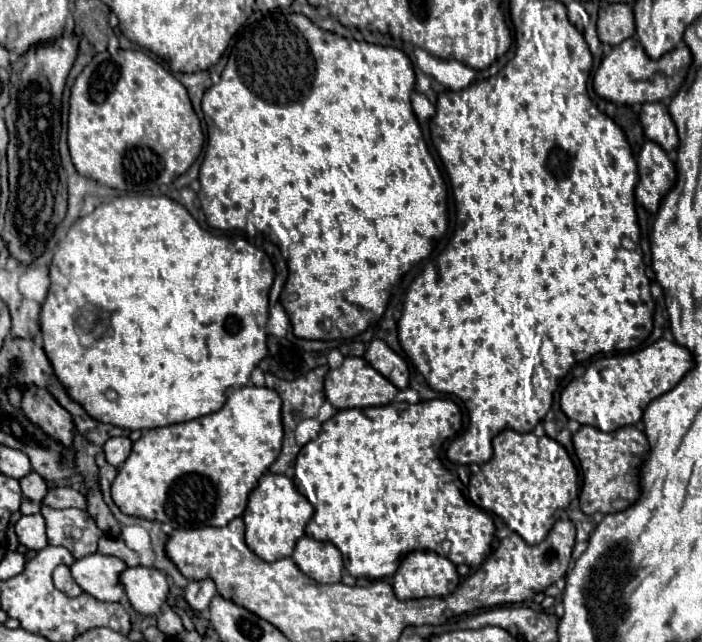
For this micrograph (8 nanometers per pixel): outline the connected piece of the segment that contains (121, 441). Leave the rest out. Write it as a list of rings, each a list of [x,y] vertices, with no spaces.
[[[109,438],[103,446],[103,452],[109,464],[121,466],[131,452],[131,440],[129,438]]]

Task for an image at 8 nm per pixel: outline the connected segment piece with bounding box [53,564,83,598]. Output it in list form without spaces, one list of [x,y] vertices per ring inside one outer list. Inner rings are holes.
[[[61,564],[61,566],[57,566],[55,568],[55,572],[53,572],[53,582],[55,582],[55,588],[57,590],[61,590],[63,594],[67,594],[67,596],[75,596],[75,594],[81,594],[83,590],[77,586],[77,582],[71,578],[71,572],[69,572],[69,568],[65,566],[65,564]]]

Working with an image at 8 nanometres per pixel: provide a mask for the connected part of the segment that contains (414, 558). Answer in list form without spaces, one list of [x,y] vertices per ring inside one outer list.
[[[411,552],[403,558],[393,578],[393,588],[399,600],[447,596],[459,584],[455,564],[437,552]]]

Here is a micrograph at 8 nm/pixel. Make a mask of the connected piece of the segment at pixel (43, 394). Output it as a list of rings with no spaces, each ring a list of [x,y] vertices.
[[[27,386],[21,402],[21,410],[31,418],[45,434],[71,446],[73,440],[73,420],[71,414],[59,406],[59,402],[45,390],[37,386]]]

